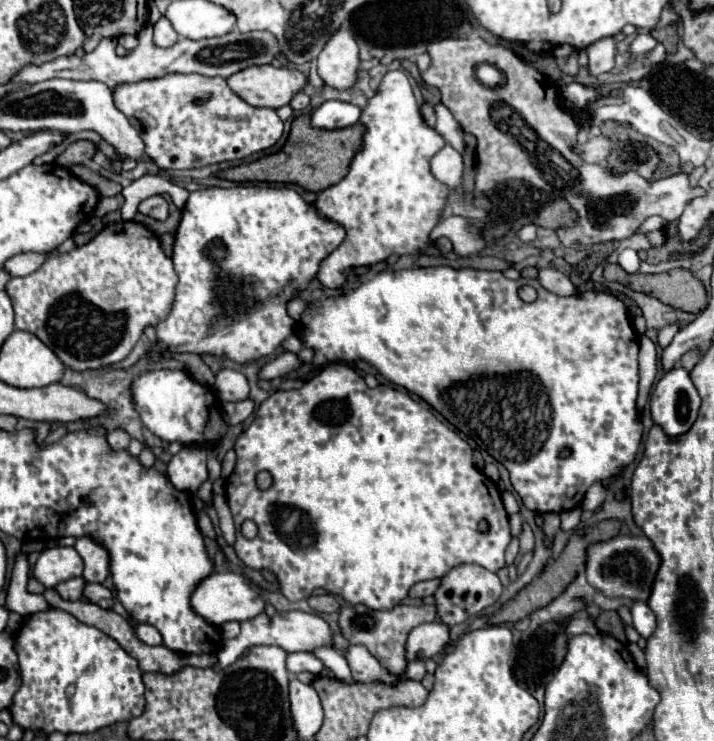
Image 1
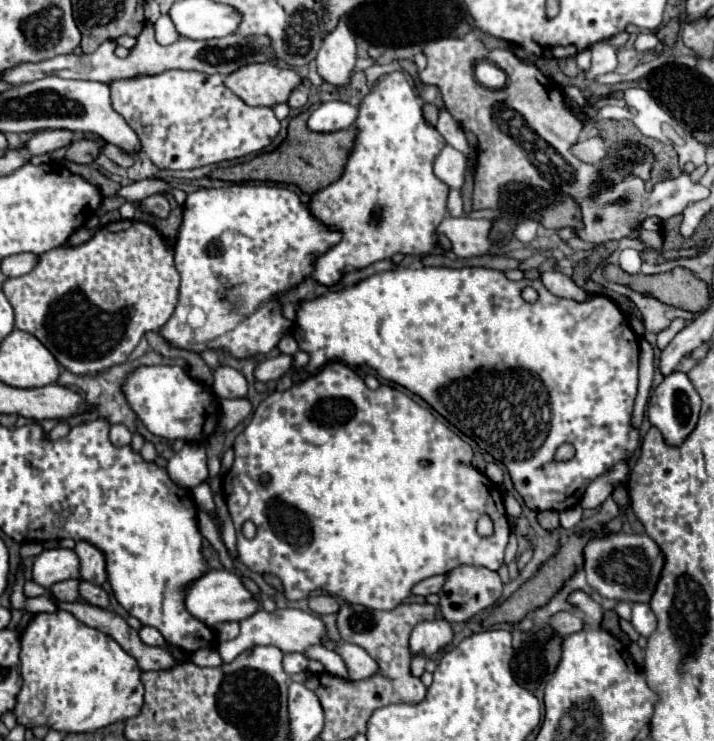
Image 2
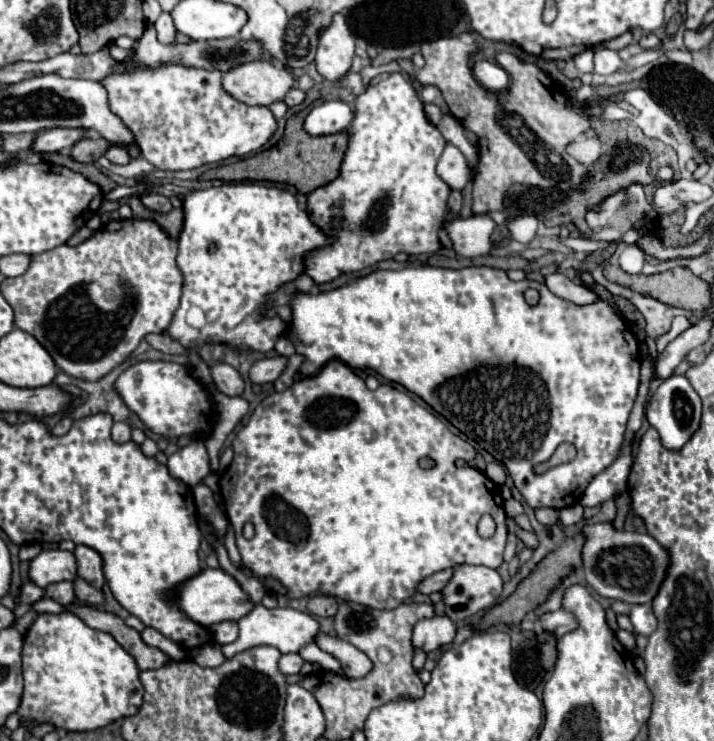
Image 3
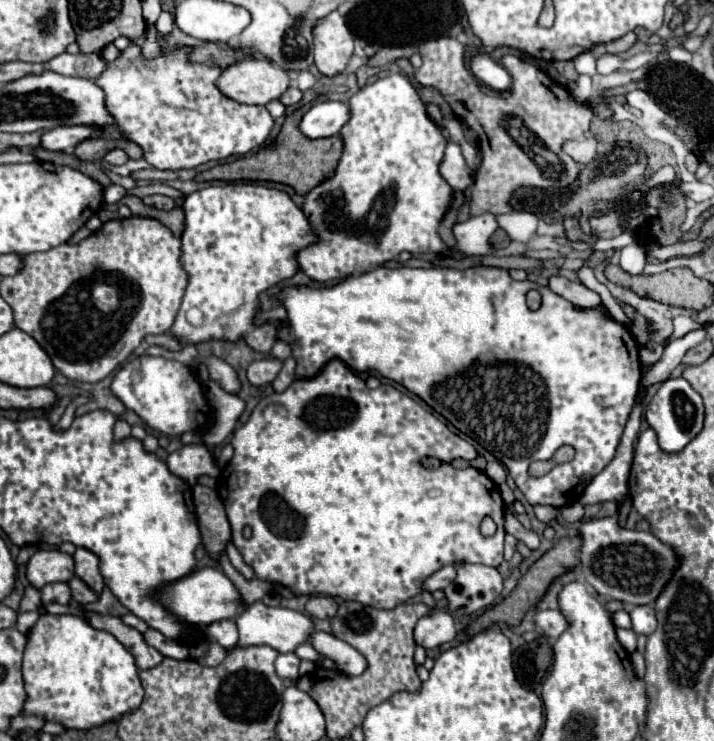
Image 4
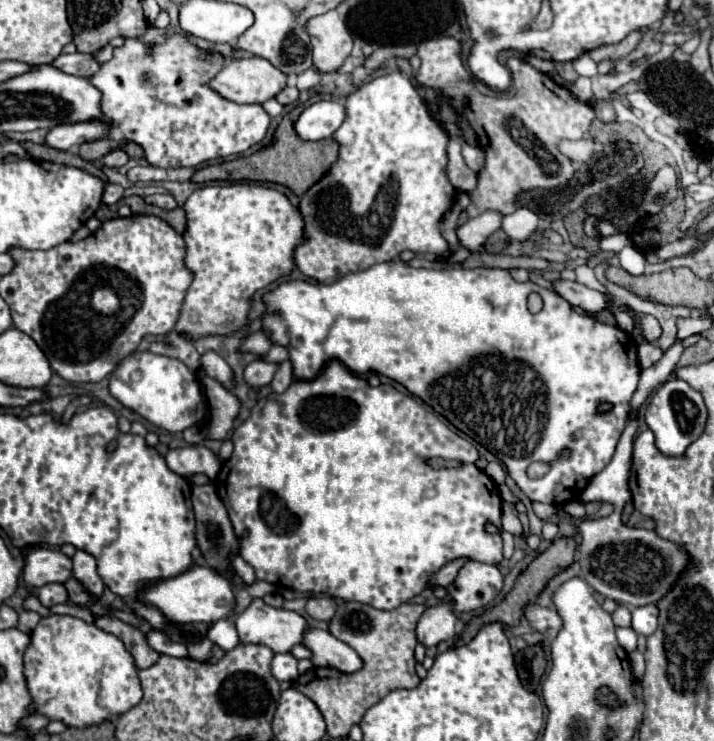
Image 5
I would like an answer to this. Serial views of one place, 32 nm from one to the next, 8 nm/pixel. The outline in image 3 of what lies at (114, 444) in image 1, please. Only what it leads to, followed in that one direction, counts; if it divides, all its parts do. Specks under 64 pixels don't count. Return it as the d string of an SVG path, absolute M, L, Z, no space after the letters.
M116 422L116 426L112 428L112 440L118 444L130 442L130 426L124 422Z

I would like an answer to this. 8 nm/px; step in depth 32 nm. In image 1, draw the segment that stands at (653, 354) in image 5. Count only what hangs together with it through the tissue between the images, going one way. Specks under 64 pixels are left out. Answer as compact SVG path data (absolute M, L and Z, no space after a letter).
M670 324L670 326L662 328L662 330L658 332L658 346L666 348L666 346L672 342L672 338L674 338L676 332L678 332L678 324Z

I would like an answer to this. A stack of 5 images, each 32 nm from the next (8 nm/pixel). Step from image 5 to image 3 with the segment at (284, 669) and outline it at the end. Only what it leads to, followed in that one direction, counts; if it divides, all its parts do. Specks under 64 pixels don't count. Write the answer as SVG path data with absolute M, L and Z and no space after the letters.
M284 654L280 658L280 672L286 676L292 676L292 674L298 674L304 664L306 660L300 654Z

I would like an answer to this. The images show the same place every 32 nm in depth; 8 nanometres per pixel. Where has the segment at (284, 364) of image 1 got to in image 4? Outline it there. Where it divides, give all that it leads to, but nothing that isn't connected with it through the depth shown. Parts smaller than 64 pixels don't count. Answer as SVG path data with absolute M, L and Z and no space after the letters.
M264 358L264 360L256 360L248 366L248 380L254 386L262 386L262 384L270 384L278 372L282 368L282 360L276 358Z

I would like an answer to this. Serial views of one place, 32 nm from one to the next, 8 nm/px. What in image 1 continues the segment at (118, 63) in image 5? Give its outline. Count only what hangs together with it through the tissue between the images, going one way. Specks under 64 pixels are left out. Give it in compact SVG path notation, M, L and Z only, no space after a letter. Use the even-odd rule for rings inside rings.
M170 74L158 80L144 80L136 84L124 84L114 92L114 104L128 116L132 126L140 132L146 144L146 154L158 168L164 170L190 170L204 168L218 162L250 158L262 150L272 148L284 134L284 122L272 108L252 108L236 96L224 78L206 78L200 74ZM196 98L204 98L204 104L194 104Z

